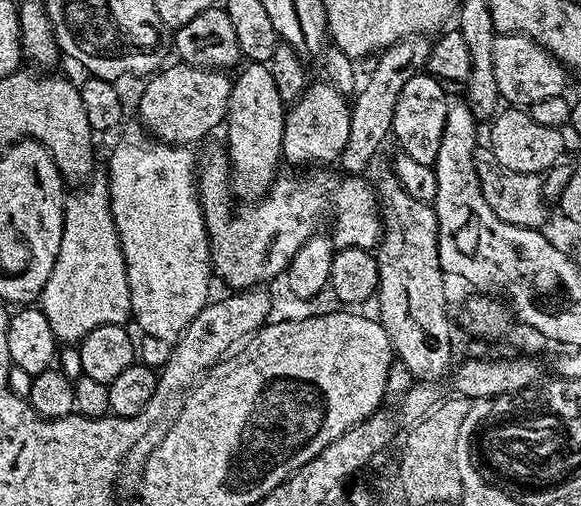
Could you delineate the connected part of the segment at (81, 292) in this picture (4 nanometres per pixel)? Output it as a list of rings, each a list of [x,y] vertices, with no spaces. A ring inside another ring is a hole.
[[[99,177],[88,187],[83,185],[71,192],[63,200],[61,249],[57,249],[53,273],[49,273],[41,296],[45,317],[49,317],[56,340],[63,345],[78,344],[101,325],[126,324],[132,318],[129,277],[111,216],[107,180]]]

